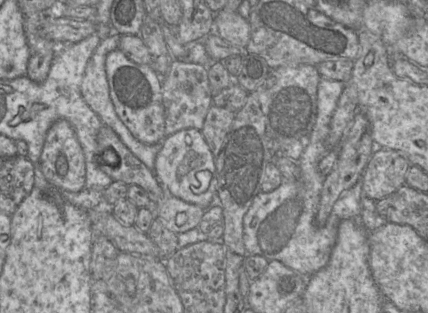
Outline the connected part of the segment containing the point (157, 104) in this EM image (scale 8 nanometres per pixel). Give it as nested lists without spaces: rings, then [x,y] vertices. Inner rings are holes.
[[[120,49],[107,54],[105,70],[115,112],[131,134],[144,144],[151,145],[163,141],[166,134],[162,78],[151,65],[131,61]]]

